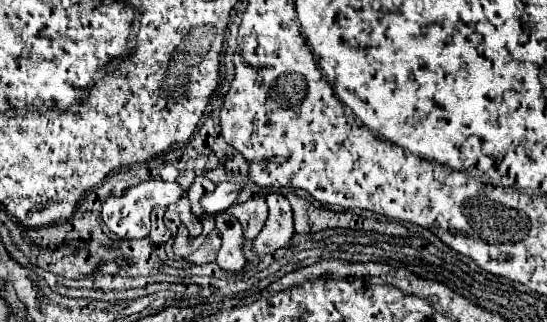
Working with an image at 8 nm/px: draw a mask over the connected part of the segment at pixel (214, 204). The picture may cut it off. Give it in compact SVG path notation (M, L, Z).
M235 183L217 185L213 193L207 193L201 199L201 207L203 207L205 215L217 215L217 213L229 209L235 203L237 193L239 193L239 185L235 185Z

